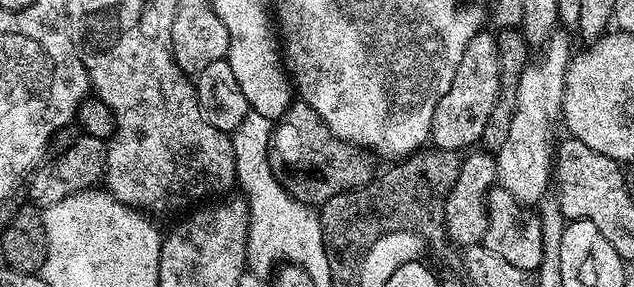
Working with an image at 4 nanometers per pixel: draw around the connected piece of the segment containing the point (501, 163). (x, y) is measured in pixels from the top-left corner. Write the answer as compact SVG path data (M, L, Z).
M554 31L548 36L539 50L540 58L537 61L535 58L526 71L522 71L510 135L500 152L495 154L499 188L510 191L514 199L529 207L543 202L549 196L554 181L556 121L558 125L564 108L564 72L574 56L574 48L568 42L567 35L560 32L564 31Z

